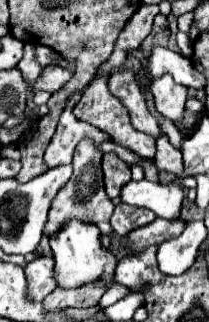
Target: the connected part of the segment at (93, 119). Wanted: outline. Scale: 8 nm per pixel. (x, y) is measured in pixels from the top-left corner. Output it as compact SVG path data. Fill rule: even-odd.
M100 75L96 77L84 91L84 95L80 97L80 101L74 105L72 113L80 119L80 121L86 121L94 127L98 127L100 131L104 131L106 135L110 135L114 139L116 145L120 147L126 147L130 151L134 151L136 155L144 155L144 157L152 157L156 155L156 139L152 139L152 135L148 133L142 133L138 129L132 127L130 123L130 115L126 111L126 107L120 103L118 97L114 97L108 89L108 75Z

